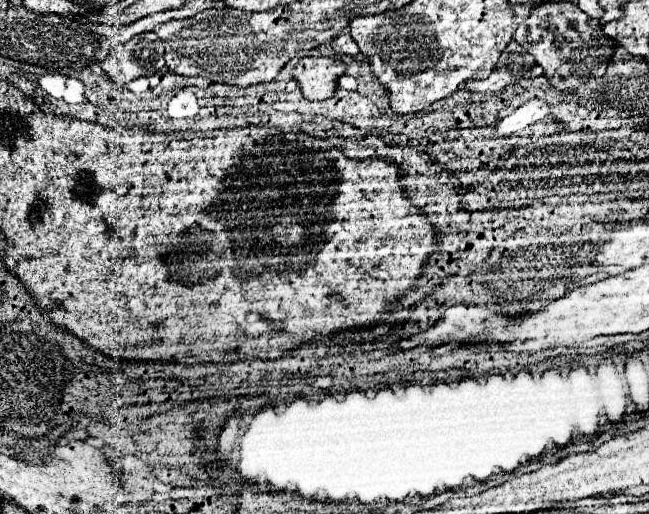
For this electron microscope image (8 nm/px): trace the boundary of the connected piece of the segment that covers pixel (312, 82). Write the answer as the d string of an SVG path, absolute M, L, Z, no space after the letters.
M303 57L293 69L305 99L323 101L335 95L337 79L345 73L345 63L335 57Z

